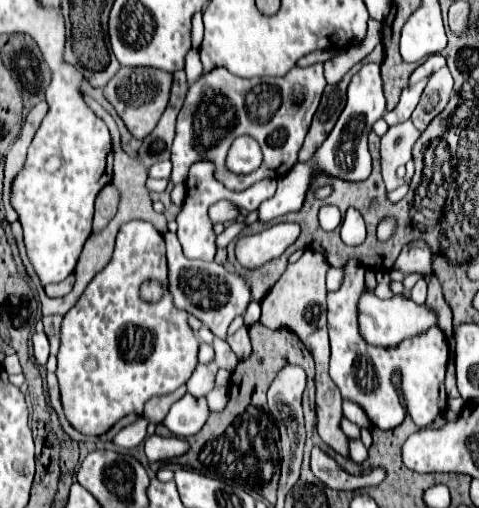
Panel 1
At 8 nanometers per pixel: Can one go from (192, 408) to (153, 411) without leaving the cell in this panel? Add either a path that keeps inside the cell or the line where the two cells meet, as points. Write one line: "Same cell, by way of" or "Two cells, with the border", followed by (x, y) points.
Two cells, with the border (159, 423), (167, 416), (167, 413), (169, 412), (171, 405), (173, 405), (173, 403), (176, 403), (179, 399), (181, 399), (183, 395), (187, 394)

